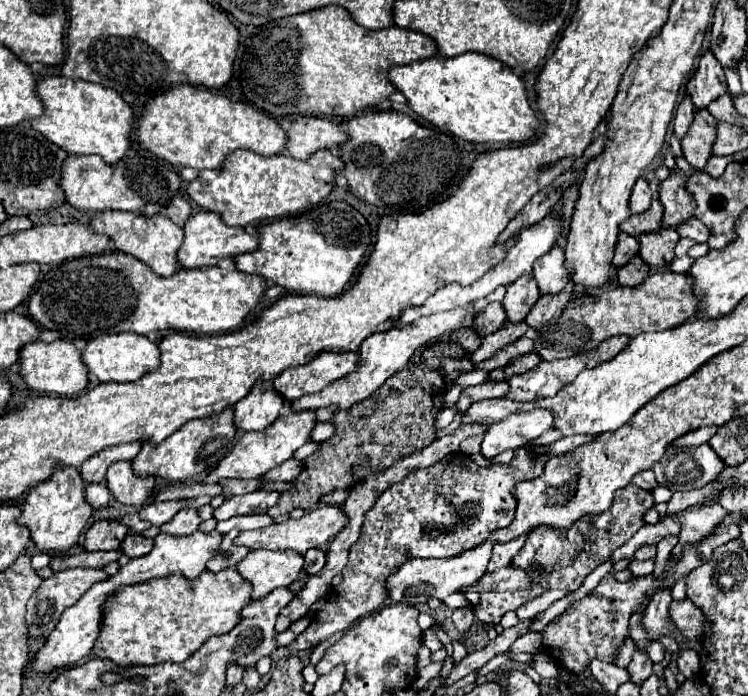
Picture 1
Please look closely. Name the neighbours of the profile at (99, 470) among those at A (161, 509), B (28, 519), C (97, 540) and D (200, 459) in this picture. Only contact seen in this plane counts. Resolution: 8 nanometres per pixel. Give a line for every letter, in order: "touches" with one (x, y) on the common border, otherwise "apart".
A: apart
B: touches (81, 476)
C: apart
D: touches (137, 452)

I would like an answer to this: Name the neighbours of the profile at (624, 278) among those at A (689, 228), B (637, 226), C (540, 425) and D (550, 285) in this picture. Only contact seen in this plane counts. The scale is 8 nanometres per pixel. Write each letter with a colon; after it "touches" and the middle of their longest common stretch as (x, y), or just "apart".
A: apart
B: apart
C: apart
D: apart

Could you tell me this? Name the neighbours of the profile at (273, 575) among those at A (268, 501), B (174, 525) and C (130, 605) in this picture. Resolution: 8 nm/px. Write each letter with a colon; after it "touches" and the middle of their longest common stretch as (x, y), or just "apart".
A: apart
B: apart
C: touches (247, 581)

